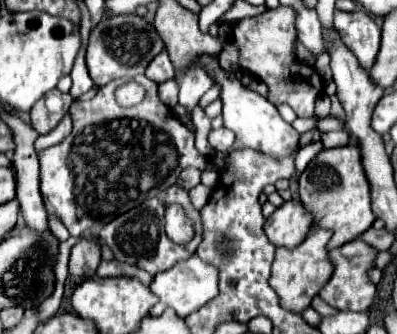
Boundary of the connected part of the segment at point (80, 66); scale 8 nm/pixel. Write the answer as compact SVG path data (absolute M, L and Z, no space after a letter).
M82 44L82 50L80 50L80 54L78 54L76 62L74 62L72 74L70 74L70 76L72 76L72 88L70 88L72 98L78 98L78 96L86 94L86 92L94 86L88 70L86 70L86 62L84 62L84 52L86 52L86 50L84 50L84 48L86 48L86 44Z

